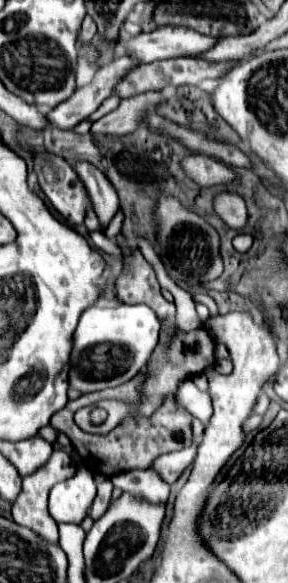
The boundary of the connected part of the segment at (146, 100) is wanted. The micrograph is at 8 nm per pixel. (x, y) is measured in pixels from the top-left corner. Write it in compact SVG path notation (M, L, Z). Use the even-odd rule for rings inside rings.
M146 92L142 96L126 98L120 102L120 108L96 120L90 132L106 136L126 136L138 128L138 120L142 120L144 112L156 110L156 104L160 100L162 100L160 92Z

